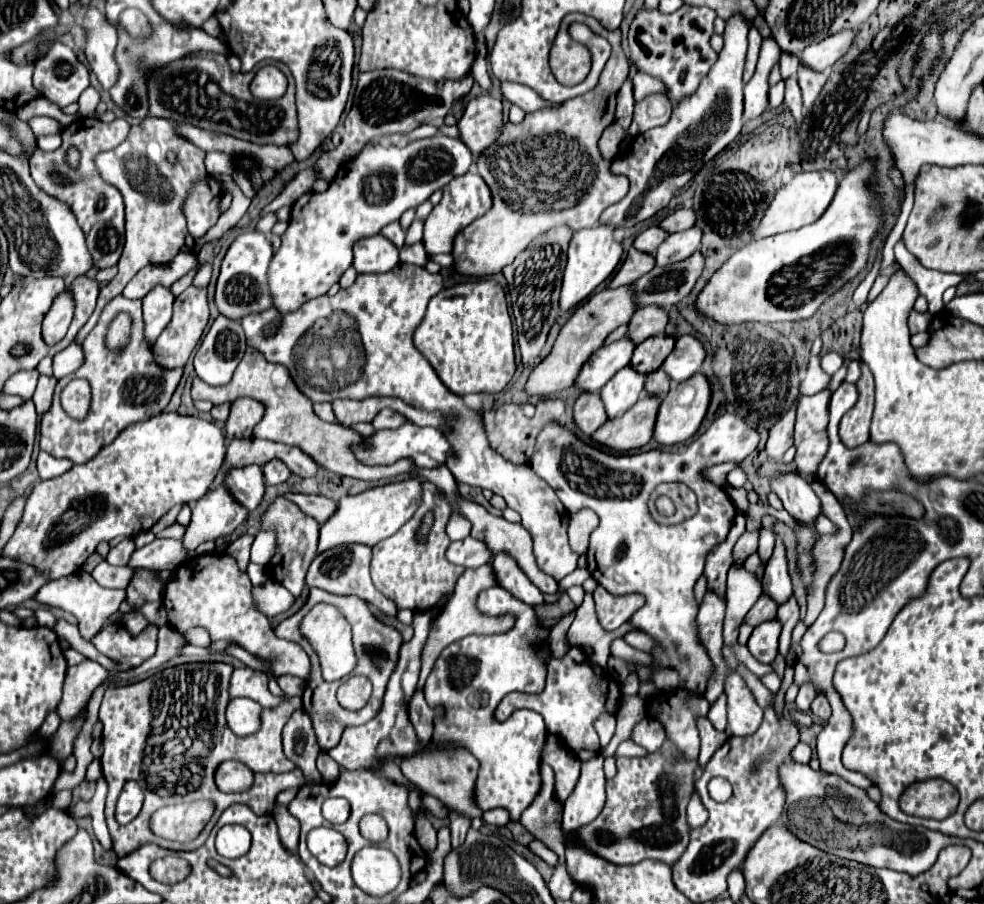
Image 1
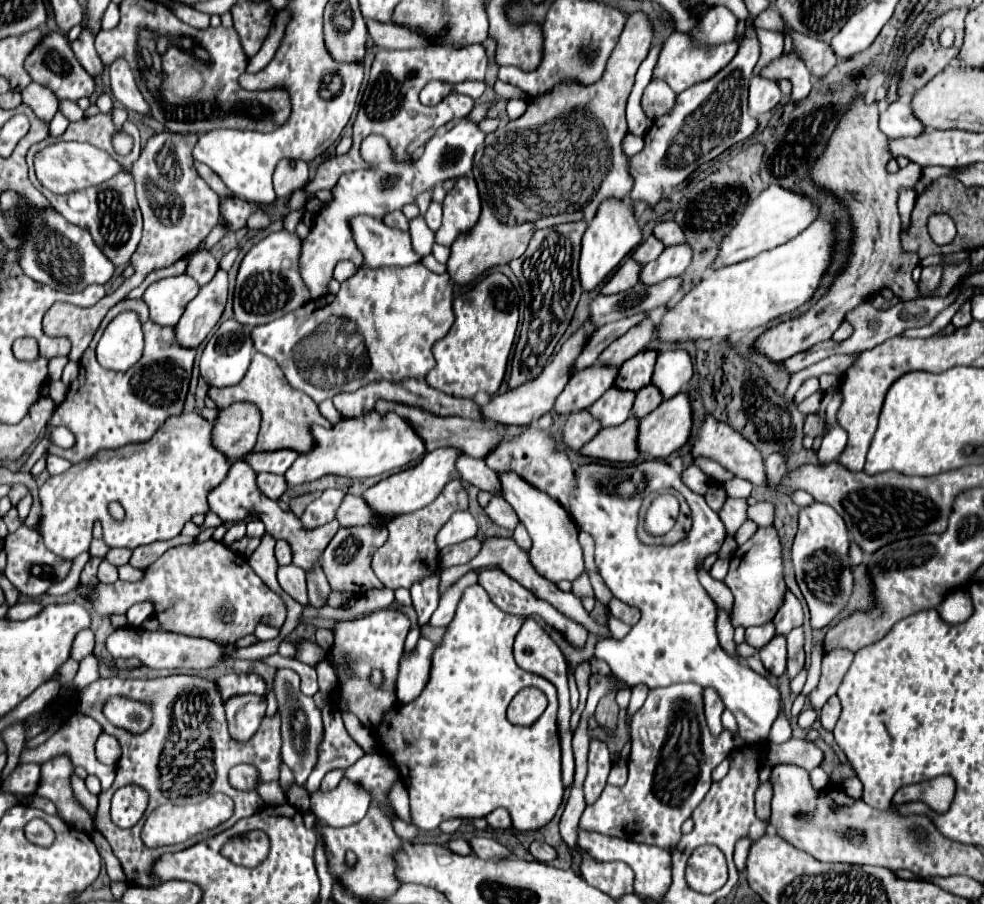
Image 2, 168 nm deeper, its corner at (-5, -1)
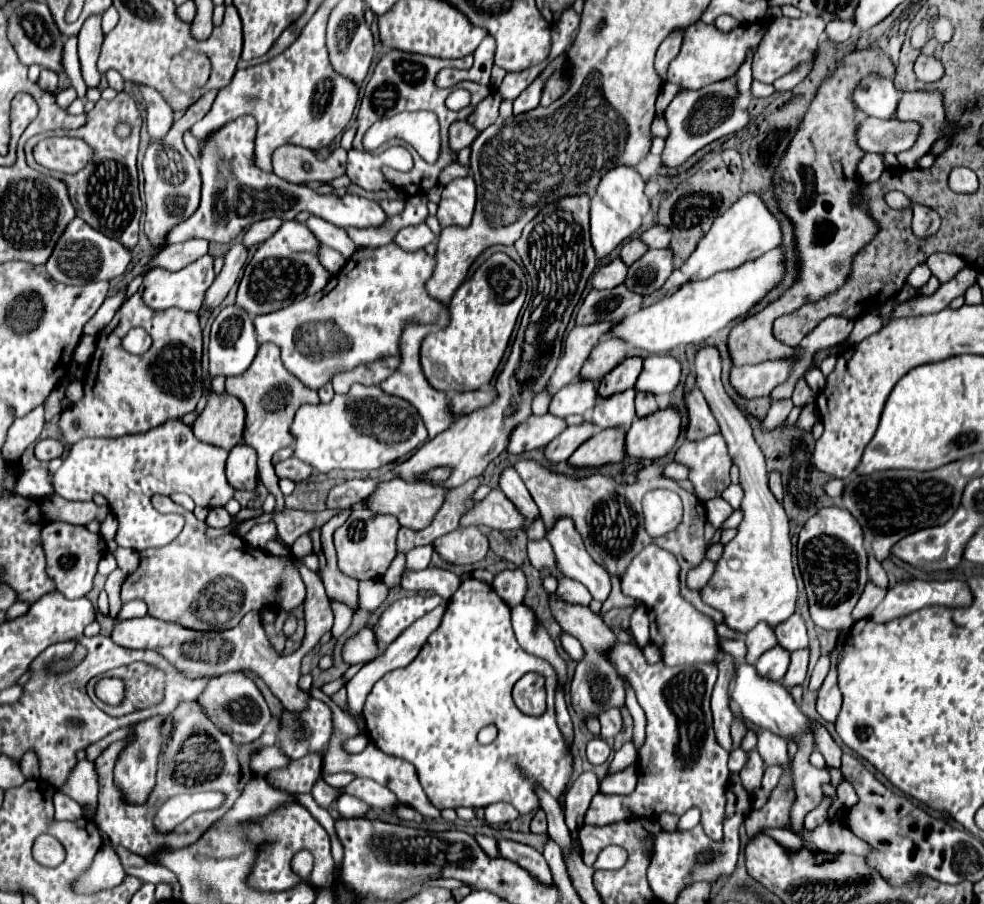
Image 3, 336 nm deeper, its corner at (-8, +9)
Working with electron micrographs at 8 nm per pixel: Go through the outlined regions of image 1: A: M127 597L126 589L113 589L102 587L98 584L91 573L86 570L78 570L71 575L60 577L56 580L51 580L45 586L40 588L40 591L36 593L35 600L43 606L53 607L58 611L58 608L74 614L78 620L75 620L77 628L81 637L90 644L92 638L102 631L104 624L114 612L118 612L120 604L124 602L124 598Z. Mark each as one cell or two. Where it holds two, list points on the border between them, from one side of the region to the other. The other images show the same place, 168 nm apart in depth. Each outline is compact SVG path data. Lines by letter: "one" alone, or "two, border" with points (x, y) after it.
A: one

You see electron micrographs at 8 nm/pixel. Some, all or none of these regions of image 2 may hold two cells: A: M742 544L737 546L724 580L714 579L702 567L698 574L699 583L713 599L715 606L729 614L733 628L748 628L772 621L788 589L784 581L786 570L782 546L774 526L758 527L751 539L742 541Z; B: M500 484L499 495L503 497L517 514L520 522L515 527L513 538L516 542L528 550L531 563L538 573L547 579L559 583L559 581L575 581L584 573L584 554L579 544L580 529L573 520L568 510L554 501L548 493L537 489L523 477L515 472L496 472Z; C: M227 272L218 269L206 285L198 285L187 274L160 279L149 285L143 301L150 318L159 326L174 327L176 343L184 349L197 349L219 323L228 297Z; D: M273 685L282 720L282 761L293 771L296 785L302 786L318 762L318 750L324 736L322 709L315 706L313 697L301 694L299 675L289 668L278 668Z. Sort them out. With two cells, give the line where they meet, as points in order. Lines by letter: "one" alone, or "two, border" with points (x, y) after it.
A: two, border (724, 580), (723, 582), (731, 591), (733, 598), (729, 615)
B: two, border (519, 522), (525, 527), (530, 538), (531, 545), (529, 550)
C: two, border (200, 286), (195, 296), (184, 307), (174, 326)
D: one

